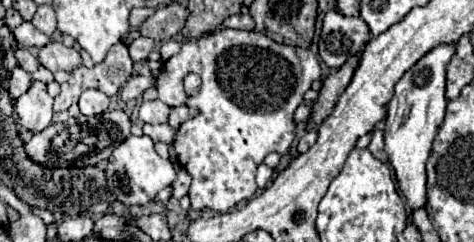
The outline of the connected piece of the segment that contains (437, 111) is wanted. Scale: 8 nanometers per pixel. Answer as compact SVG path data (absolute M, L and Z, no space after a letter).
M456 42L440 44L416 62L396 84L394 98L388 104L386 128L384 128L384 150L394 166L396 180L404 192L410 208L422 208L426 204L426 160L430 154L432 140L446 112L446 62L454 58Z

